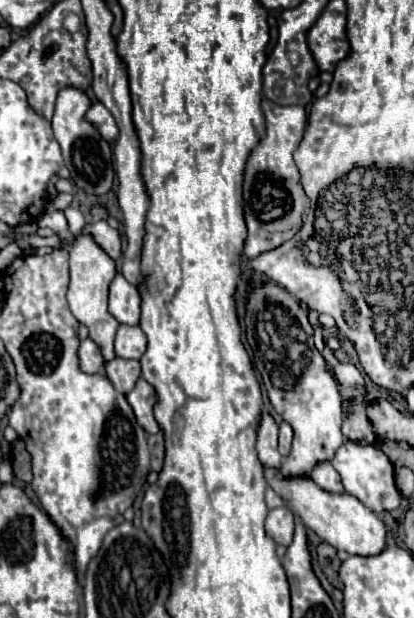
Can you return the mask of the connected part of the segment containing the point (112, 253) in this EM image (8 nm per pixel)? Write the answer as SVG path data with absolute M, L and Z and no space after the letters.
M100 220L100 222L94 222L94 224L86 224L82 232L92 232L94 240L108 252L110 258L114 260L120 260L122 258L122 240L120 240L120 232L110 228L108 222Z

